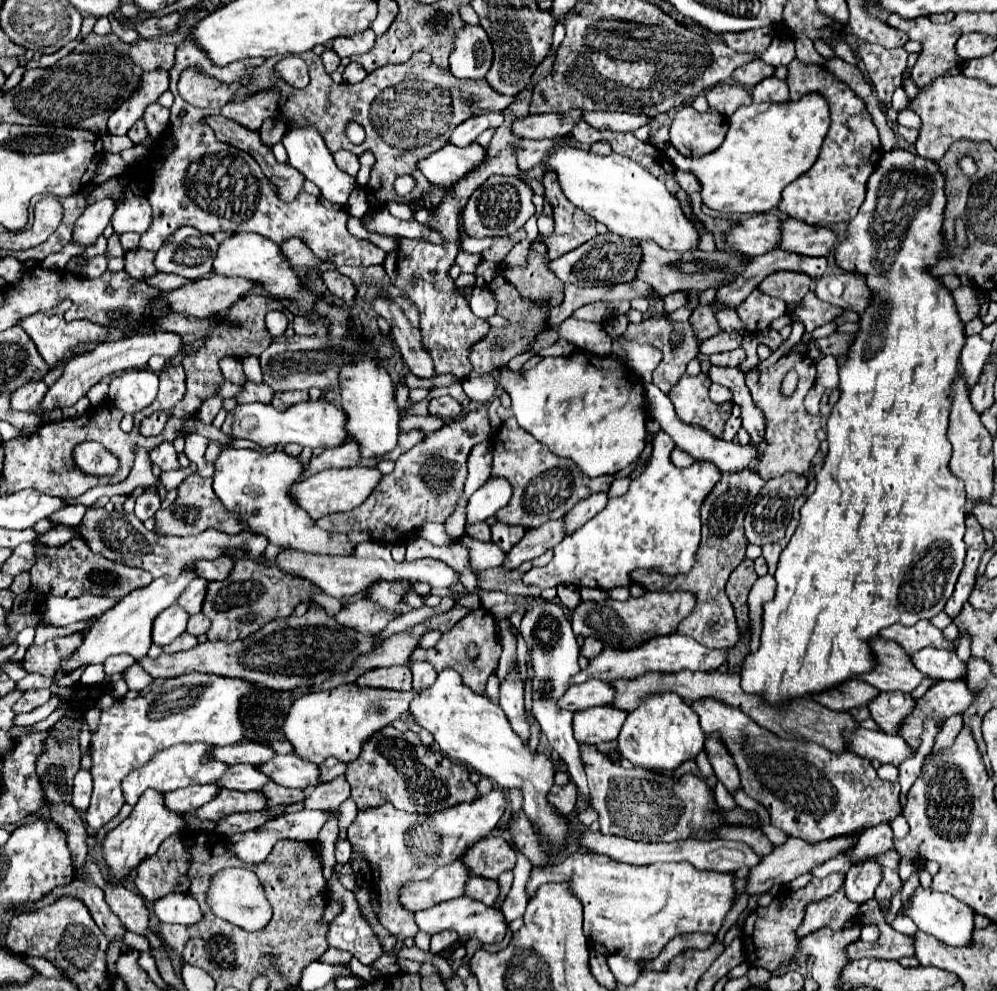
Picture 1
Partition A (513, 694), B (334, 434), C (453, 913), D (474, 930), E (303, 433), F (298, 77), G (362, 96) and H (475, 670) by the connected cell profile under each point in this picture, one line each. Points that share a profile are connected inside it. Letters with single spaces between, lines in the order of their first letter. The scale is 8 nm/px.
A
B E
C D
F
G
H

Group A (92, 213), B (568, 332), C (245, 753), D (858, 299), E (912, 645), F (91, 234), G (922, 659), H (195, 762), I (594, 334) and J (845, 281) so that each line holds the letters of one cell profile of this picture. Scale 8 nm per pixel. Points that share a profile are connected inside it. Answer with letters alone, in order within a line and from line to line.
A F
B I
C
D J
E
G
H

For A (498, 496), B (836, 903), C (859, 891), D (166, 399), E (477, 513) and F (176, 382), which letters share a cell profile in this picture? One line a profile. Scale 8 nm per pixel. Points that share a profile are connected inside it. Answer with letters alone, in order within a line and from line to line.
A E
B
C
D F

